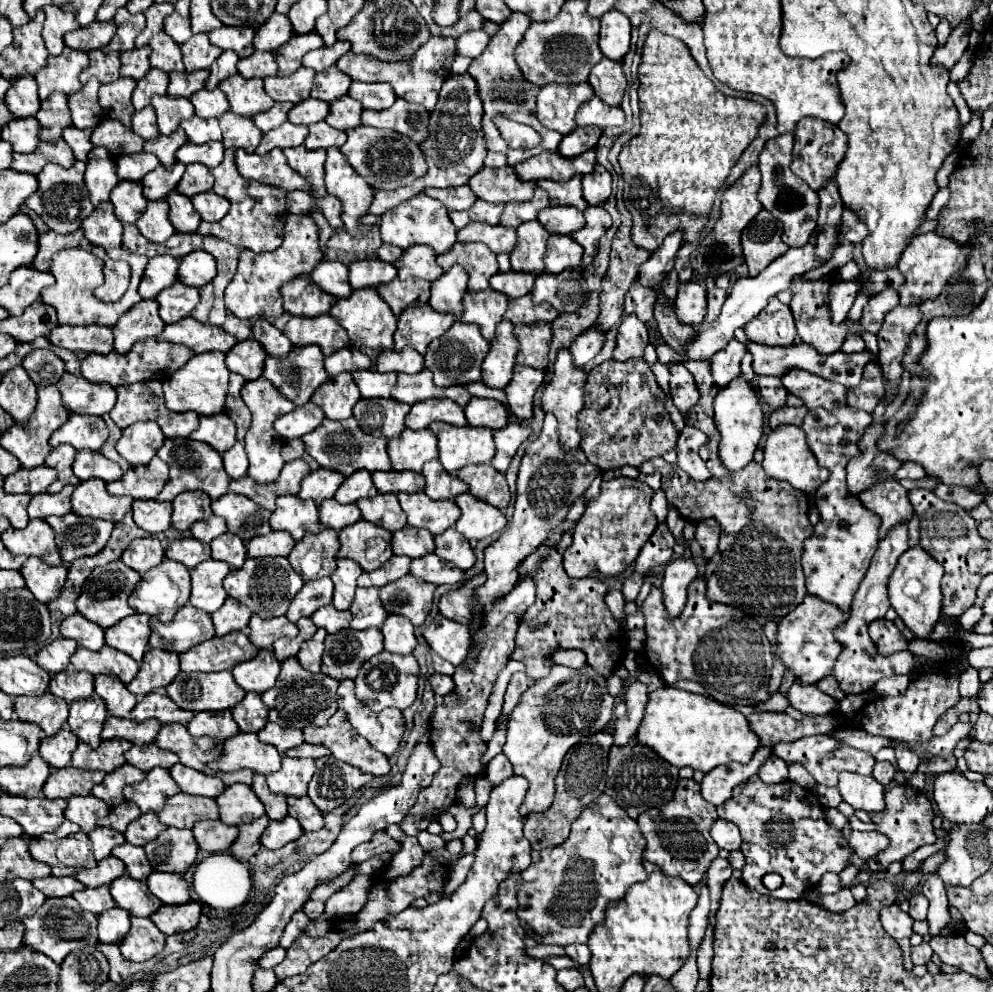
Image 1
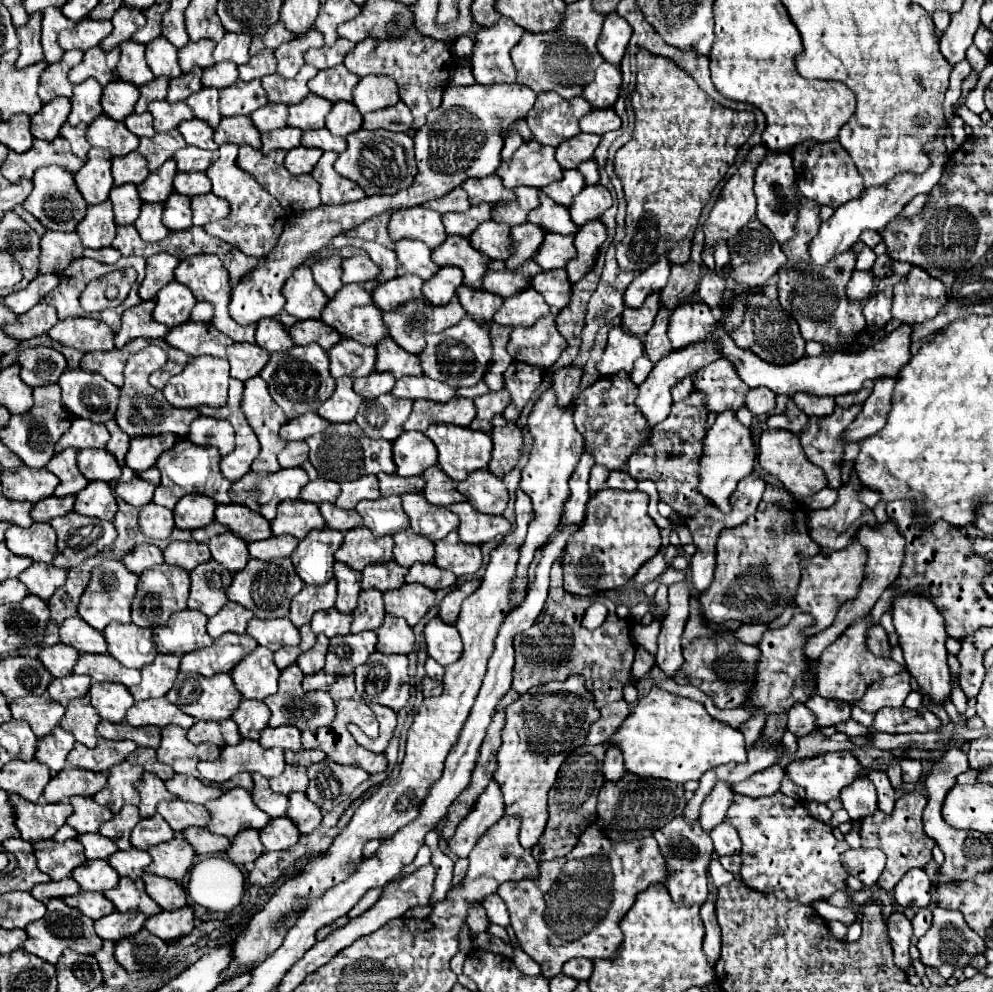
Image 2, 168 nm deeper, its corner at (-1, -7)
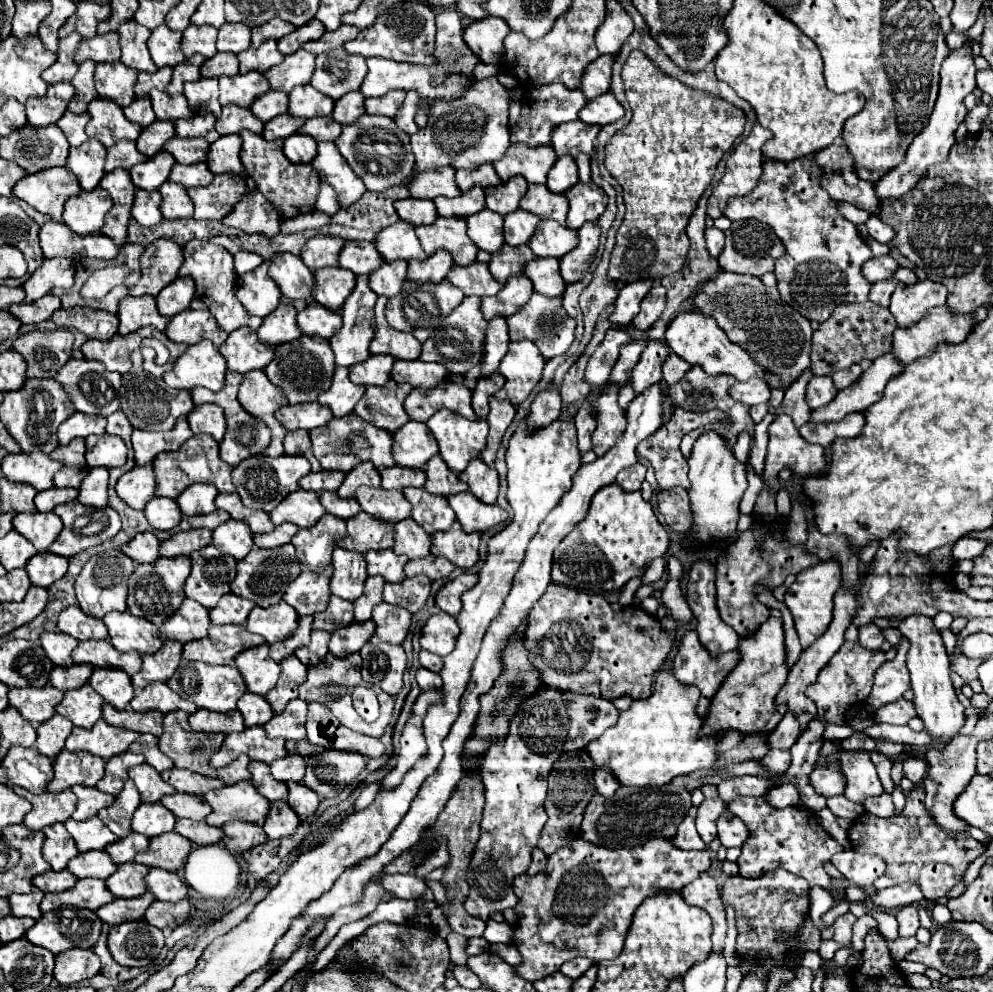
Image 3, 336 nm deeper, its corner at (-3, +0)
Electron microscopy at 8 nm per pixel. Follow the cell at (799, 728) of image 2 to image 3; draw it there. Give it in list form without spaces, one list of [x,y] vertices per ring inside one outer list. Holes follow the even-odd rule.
[[[785,713],[775,731],[769,735],[769,743],[773,749],[789,749],[799,739],[799,733],[801,733],[799,721],[795,721],[791,713]]]

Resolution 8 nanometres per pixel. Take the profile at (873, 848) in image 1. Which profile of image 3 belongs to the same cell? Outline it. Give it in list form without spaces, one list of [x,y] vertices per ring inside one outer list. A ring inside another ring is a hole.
[[[847,849],[831,857],[831,863],[847,877],[853,885],[869,889],[877,877],[885,873],[885,861],[881,857],[859,853],[855,849]]]

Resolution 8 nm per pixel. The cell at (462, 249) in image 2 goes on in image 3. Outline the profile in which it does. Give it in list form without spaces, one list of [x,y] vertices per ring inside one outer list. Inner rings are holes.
[[[439,217],[433,225],[415,227],[421,247],[427,255],[445,249],[457,265],[471,265],[477,259],[477,245],[467,237],[467,225],[459,217]]]

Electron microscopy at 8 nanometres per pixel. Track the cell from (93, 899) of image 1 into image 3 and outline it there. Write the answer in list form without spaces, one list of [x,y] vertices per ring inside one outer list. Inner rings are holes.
[[[79,879],[73,889],[59,891],[59,893],[45,893],[41,901],[41,911],[47,913],[57,909],[59,905],[79,905],[83,909],[97,911],[101,905],[111,903],[113,897],[101,879]]]

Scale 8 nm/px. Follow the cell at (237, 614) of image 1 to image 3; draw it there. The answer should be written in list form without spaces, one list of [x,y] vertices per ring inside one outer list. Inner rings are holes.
[[[227,593],[221,597],[221,601],[209,609],[209,617],[211,617],[211,625],[241,625],[245,623],[247,615],[251,613],[255,605],[243,597],[237,597],[233,593]]]

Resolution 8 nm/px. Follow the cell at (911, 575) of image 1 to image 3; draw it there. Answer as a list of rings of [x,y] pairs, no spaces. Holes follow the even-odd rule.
[[[923,615],[905,617],[897,629],[911,645],[907,653],[907,669],[911,673],[911,689],[915,693],[915,699],[913,699],[915,711],[923,721],[925,731],[933,737],[933,741],[947,743],[951,737],[959,733],[959,729],[965,723],[965,707],[959,703],[955,687],[949,677],[949,657],[947,657],[941,633],[933,625],[933,619]]]

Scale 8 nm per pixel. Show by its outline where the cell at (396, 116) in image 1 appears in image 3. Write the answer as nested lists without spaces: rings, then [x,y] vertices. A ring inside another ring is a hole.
[[[391,91],[383,97],[371,97],[365,99],[365,109],[369,115],[385,115],[385,117],[395,117],[397,109],[405,101],[405,91]]]

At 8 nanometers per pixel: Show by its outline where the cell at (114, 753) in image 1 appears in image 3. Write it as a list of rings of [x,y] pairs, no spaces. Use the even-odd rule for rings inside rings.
[[[99,719],[93,729],[73,727],[73,733],[67,739],[65,747],[71,753],[87,751],[101,759],[109,759],[113,755],[125,753],[129,749],[129,745],[133,741],[137,741],[137,737],[139,737],[139,733],[135,733],[135,731],[119,729],[119,727],[107,725],[103,719]]]

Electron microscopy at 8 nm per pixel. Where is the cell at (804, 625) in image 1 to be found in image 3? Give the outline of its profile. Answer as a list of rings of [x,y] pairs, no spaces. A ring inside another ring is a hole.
[[[771,609],[771,617],[755,631],[755,635],[739,641],[741,661],[729,673],[721,689],[711,701],[709,715],[705,717],[703,735],[709,733],[725,733],[729,729],[739,729],[741,733],[757,733],[757,731],[773,731],[781,721],[781,715],[787,711],[783,705],[775,705],[775,695],[787,681],[787,651],[783,641],[783,621],[777,609]]]

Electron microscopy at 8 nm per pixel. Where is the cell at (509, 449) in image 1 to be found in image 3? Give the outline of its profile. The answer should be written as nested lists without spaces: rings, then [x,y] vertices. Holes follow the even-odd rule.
[[[491,399],[489,407],[491,407],[489,419],[487,419],[489,421],[489,441],[481,453],[481,459],[487,465],[493,465],[497,449],[503,439],[503,433],[507,431],[507,427],[511,425],[511,421],[515,417],[515,407],[509,401],[497,401],[497,399]]]

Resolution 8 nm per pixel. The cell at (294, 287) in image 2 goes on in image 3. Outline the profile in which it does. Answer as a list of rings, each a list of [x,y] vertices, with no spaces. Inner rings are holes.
[[[281,253],[271,259],[271,277],[279,285],[281,293],[287,299],[303,299],[307,303],[313,303],[313,285],[315,285],[315,275],[303,265],[301,257]]]

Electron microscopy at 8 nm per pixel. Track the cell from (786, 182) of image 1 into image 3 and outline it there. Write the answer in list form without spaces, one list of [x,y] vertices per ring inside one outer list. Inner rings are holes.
[[[839,203],[839,213],[843,213],[843,217],[847,217],[847,221],[855,223],[855,225],[861,225],[869,219],[869,213],[865,209],[859,209],[855,205],[843,205]]]

